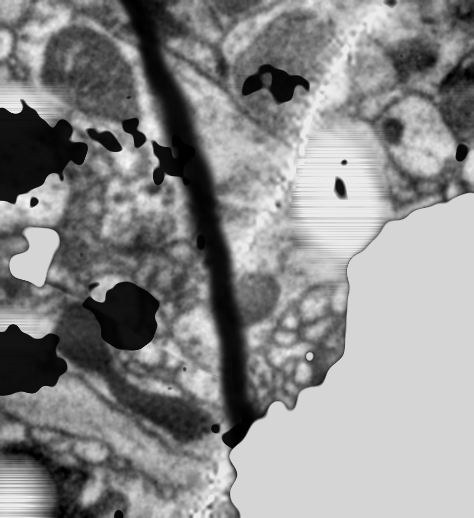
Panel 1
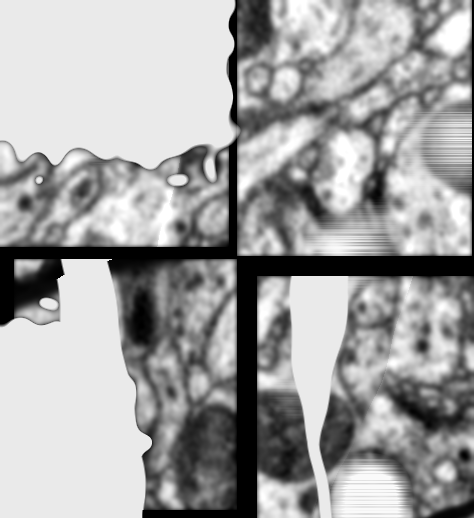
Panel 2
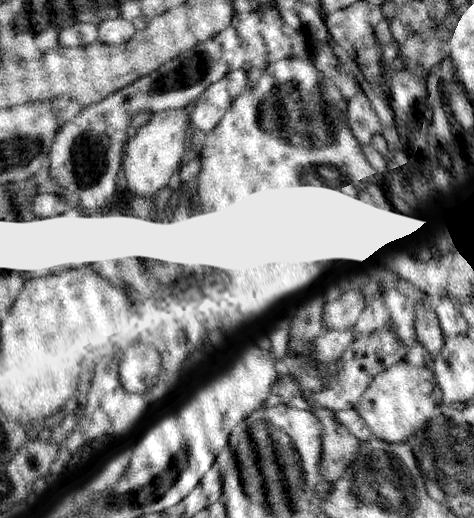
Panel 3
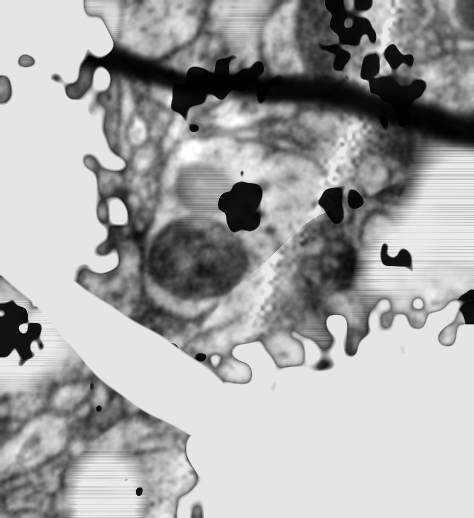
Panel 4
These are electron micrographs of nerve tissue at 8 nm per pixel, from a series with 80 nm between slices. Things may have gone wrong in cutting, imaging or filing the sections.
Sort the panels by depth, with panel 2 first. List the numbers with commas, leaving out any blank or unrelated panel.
2, 4, 3, 1

